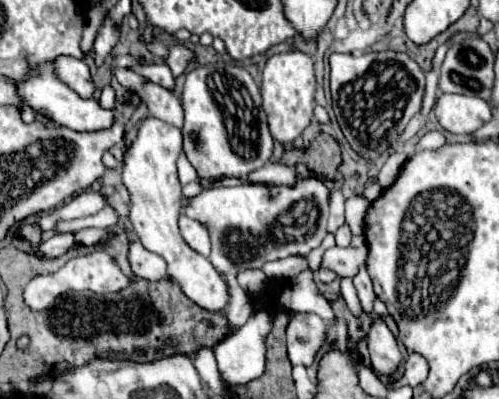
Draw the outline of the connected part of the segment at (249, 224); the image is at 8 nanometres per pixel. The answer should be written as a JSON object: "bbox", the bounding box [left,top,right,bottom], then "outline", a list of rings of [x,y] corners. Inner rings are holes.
{"bbox":[184,175,328,332],"outline":[[[310,175],[306,179],[298,179],[296,187],[280,187],[280,185],[236,185],[236,187],[214,187],[204,189],[198,197],[190,199],[190,203],[184,207],[184,213],[192,219],[198,219],[208,225],[210,239],[212,239],[212,253],[208,261],[214,265],[216,271],[226,273],[230,303],[225,315],[232,332],[238,331],[249,319],[253,311],[253,303],[250,297],[237,286],[236,273],[244,269],[260,269],[266,261],[282,259],[288,255],[308,255],[312,249],[316,249],[327,235],[328,223],[328,187],[322,179]],[[296,201],[314,201],[319,212],[315,232],[304,241],[280,242],[277,245],[276,239],[271,239],[264,247],[242,247],[242,233],[260,237],[266,235],[272,237],[272,227],[276,225],[276,217],[280,213],[286,213]]]}

